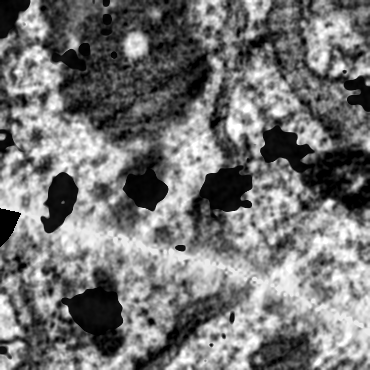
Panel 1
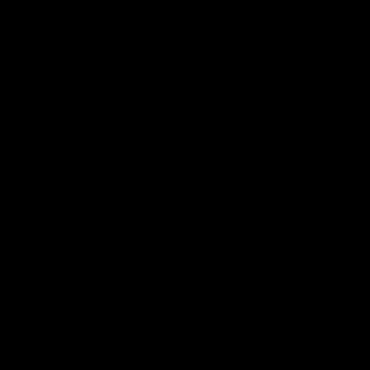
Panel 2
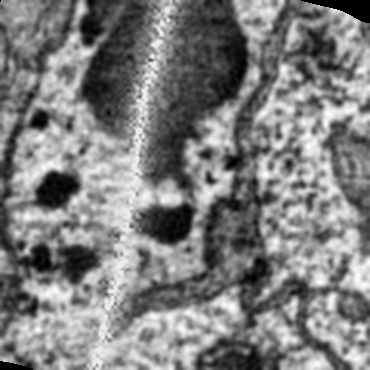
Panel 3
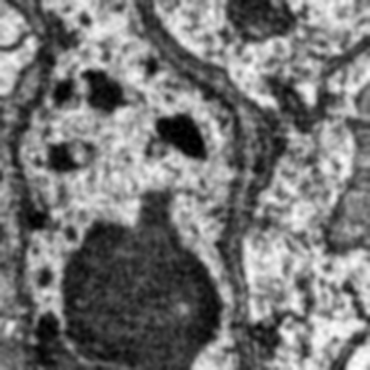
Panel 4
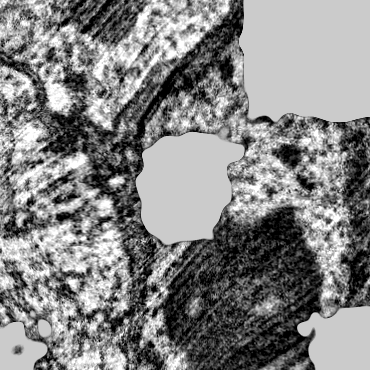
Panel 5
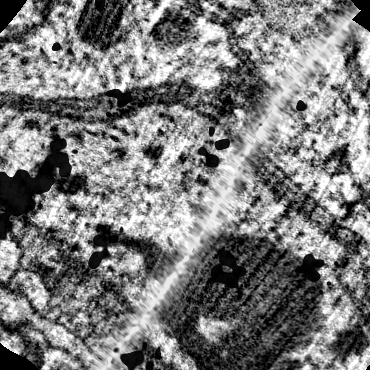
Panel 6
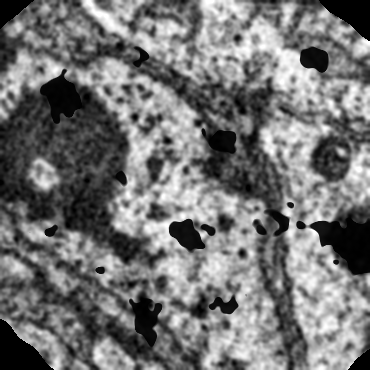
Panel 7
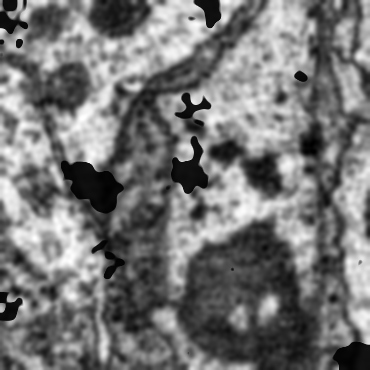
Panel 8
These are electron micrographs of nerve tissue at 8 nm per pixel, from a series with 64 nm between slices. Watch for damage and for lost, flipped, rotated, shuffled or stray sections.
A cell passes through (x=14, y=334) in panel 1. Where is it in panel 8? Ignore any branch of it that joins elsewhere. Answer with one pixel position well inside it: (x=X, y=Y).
(x=355, y=101)

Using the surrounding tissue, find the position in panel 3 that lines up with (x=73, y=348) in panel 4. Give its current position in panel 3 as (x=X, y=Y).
(x=117, y=10)

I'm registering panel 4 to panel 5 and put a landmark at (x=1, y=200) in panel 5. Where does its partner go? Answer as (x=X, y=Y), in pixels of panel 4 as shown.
(x=353, y=201)

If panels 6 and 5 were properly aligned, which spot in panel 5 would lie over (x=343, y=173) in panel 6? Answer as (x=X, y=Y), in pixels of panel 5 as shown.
(x=77, y=294)

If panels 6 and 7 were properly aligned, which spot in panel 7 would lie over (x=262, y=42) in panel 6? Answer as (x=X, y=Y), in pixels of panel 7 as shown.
(x=306, y=90)

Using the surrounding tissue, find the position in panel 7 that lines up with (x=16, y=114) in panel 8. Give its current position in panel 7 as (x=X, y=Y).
(x=339, y=101)

